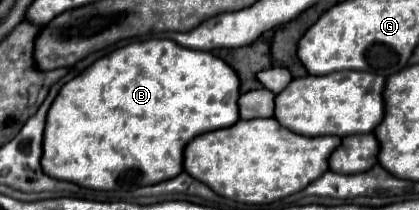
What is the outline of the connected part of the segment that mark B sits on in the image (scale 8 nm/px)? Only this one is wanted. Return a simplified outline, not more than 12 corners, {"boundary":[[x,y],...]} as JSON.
{"boundary":[[170,39],[62,85],[42,171],[132,191],[238,121],[238,75]]}

